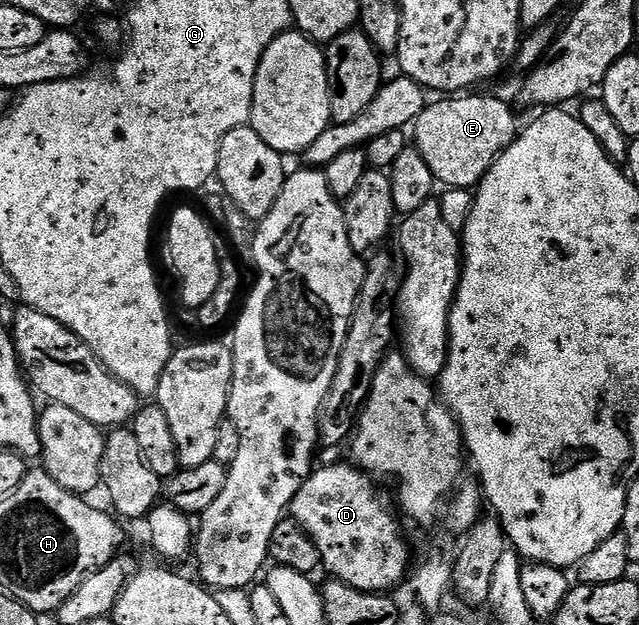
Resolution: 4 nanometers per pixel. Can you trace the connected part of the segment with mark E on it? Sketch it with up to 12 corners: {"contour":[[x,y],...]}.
{"contour":[[501,98],[435,99],[413,126],[436,182],[478,186],[517,136]]}

